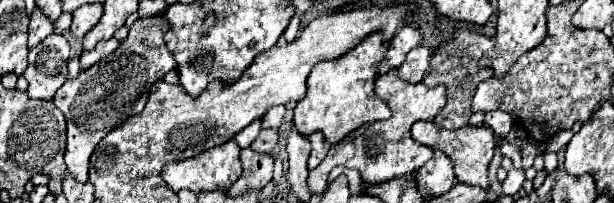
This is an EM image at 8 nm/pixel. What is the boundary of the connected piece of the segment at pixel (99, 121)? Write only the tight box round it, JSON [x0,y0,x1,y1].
[54,16,176,180]

